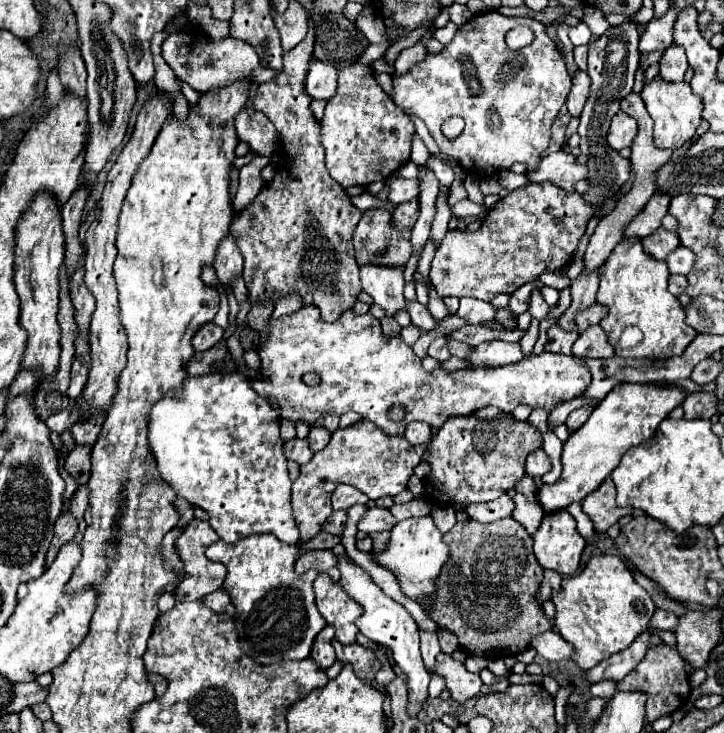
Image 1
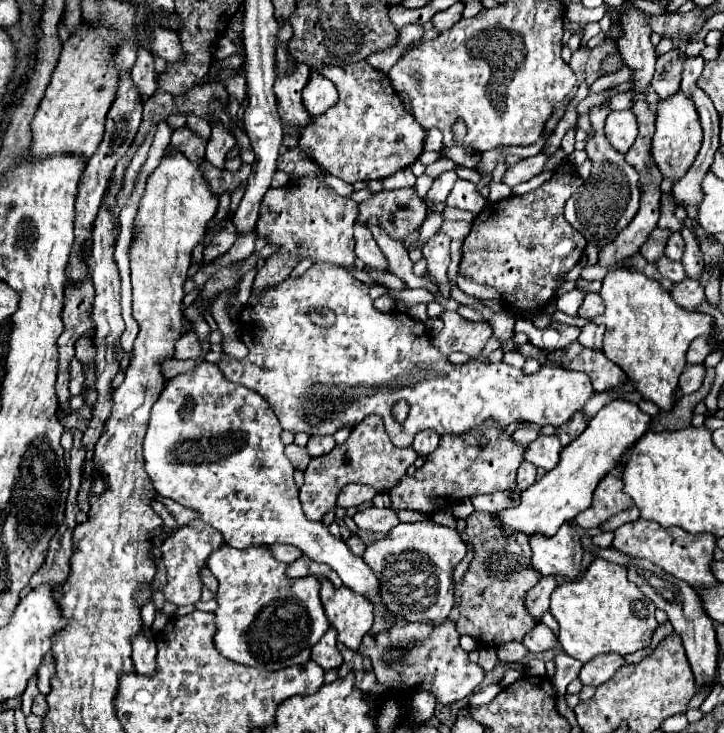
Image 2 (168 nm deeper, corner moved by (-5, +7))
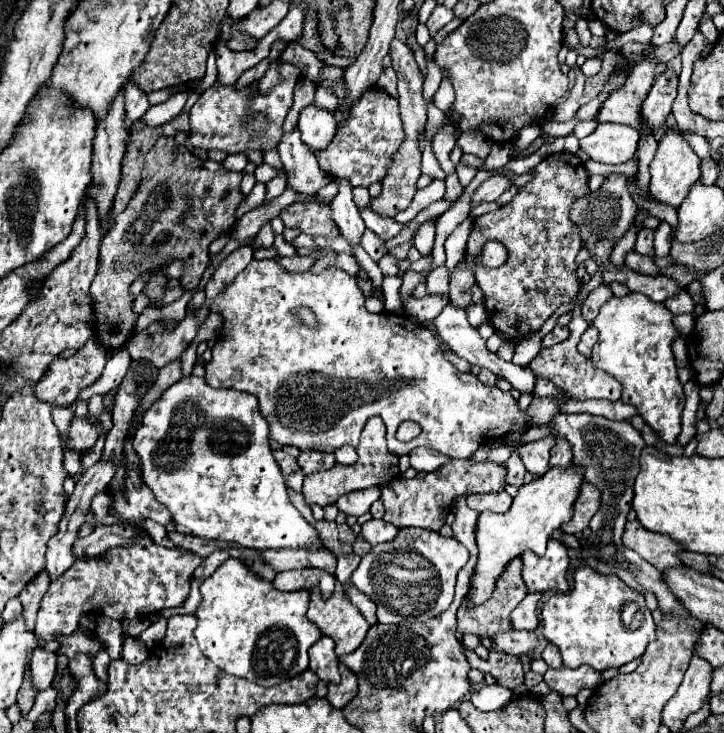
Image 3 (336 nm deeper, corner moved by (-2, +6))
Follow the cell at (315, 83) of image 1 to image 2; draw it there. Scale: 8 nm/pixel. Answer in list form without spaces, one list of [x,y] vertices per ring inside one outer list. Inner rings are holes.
[[[318,73],[310,75],[308,85],[302,91],[302,103],[306,107],[306,111],[310,113],[310,117],[320,117],[326,113],[326,109],[330,109],[334,103],[338,101],[338,91],[334,87],[334,83],[330,83],[328,79],[324,79]]]

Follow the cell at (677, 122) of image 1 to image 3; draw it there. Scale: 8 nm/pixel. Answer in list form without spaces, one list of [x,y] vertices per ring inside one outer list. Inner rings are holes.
[[[667,128],[663,138],[659,140],[655,158],[651,162],[651,196],[657,202],[669,204],[673,208],[679,208],[679,204],[683,202],[683,198],[687,196],[691,184],[699,178],[699,158],[695,156],[693,148],[689,146],[689,142],[683,138],[683,132],[679,128]]]

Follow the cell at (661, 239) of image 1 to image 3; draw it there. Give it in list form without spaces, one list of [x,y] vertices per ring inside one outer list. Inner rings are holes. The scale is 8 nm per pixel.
[[[643,228],[643,230],[637,234],[635,252],[643,254],[643,256],[655,256],[655,250],[653,250],[653,236],[655,236],[655,232],[653,232],[653,230]]]

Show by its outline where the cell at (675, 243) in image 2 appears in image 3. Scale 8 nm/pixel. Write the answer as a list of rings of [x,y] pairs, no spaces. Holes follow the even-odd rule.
[[[661,222],[655,230],[655,256],[669,256],[671,252],[671,226]]]

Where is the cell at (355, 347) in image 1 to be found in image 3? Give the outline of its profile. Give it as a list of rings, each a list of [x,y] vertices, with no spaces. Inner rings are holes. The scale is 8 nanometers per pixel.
[[[253,260],[245,272],[227,286],[223,296],[217,296],[211,310],[223,316],[223,328],[217,344],[213,346],[213,358],[205,364],[207,384],[213,388],[235,388],[257,396],[259,408],[269,422],[271,438],[281,446],[293,444],[299,450],[323,452],[333,452],[343,444],[355,448],[365,426],[363,420],[381,416],[387,426],[387,448],[397,456],[409,454],[417,446],[427,446],[451,458],[471,458],[475,450],[485,444],[483,440],[503,438],[513,432],[513,428],[523,432],[533,426],[543,426],[561,414],[559,398],[535,396],[531,406],[521,410],[511,392],[503,392],[497,386],[485,386],[475,374],[459,372],[443,356],[435,334],[409,316],[367,312],[365,296],[357,278],[339,268],[327,268],[321,274],[293,274],[283,270],[275,260]],[[297,306],[309,306],[317,314],[319,326],[305,328],[301,320],[291,314]],[[413,418],[421,424],[421,433],[411,441],[398,441],[395,432],[399,424]]]

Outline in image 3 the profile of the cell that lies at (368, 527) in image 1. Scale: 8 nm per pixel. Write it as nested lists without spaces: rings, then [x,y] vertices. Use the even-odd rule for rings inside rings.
[[[371,518],[369,522],[363,524],[363,530],[361,530],[361,536],[365,540],[369,540],[373,546],[375,544],[383,544],[383,542],[391,542],[395,536],[397,536],[399,528],[385,522],[385,520],[375,520]]]

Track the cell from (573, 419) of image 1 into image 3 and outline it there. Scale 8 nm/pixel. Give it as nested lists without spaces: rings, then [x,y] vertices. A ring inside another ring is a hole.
[[[557,438],[553,450],[551,450],[551,460],[549,460],[549,466],[561,466],[565,468],[567,462],[571,462],[573,458],[573,452],[571,452],[571,444],[563,438]]]

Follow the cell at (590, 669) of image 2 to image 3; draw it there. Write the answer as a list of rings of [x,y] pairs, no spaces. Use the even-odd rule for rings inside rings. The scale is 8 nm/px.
[[[583,664],[579,668],[549,668],[545,682],[561,696],[575,696],[583,688],[595,688],[601,682],[601,672]]]

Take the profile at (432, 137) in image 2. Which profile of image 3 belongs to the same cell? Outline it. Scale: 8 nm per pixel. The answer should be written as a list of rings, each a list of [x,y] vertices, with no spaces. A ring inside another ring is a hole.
[[[447,126],[447,128],[441,128],[431,140],[433,154],[437,156],[445,174],[455,174],[455,164],[449,160],[449,152],[453,150],[457,138],[459,138],[459,130],[455,126]]]

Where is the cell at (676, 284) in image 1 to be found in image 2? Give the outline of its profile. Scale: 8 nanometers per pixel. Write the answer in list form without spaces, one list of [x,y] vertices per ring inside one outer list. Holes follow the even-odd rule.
[[[668,257],[658,259],[656,269],[658,269],[658,271],[660,271],[660,273],[666,277],[666,279],[670,279],[672,283],[678,283],[678,281],[686,279],[686,273],[684,273],[682,263],[678,263],[678,261],[670,261]]]

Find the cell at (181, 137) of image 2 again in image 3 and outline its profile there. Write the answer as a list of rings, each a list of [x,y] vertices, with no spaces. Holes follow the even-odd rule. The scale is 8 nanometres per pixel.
[[[161,136],[155,142],[155,146],[147,152],[139,190],[131,198],[129,206],[115,218],[101,242],[99,270],[91,284],[91,298],[97,338],[105,348],[115,350],[125,346],[137,320],[131,312],[133,296],[129,294],[129,286],[143,272],[165,264],[167,256],[171,256],[169,262],[177,258],[187,262],[181,284],[187,290],[197,288],[201,274],[209,266],[209,244],[223,230],[231,230],[235,224],[235,210],[245,198],[239,186],[241,178],[241,172],[225,170],[221,162],[197,158],[183,144],[175,142],[175,138]],[[187,200],[191,200],[191,212],[187,212],[187,220],[179,224],[179,216],[183,216]]]

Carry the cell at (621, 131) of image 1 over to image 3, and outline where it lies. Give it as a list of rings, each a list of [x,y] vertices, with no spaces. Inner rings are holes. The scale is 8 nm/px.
[[[599,122],[595,132],[581,138],[579,146],[589,158],[605,164],[623,164],[635,156],[639,132],[633,126],[617,122]]]

